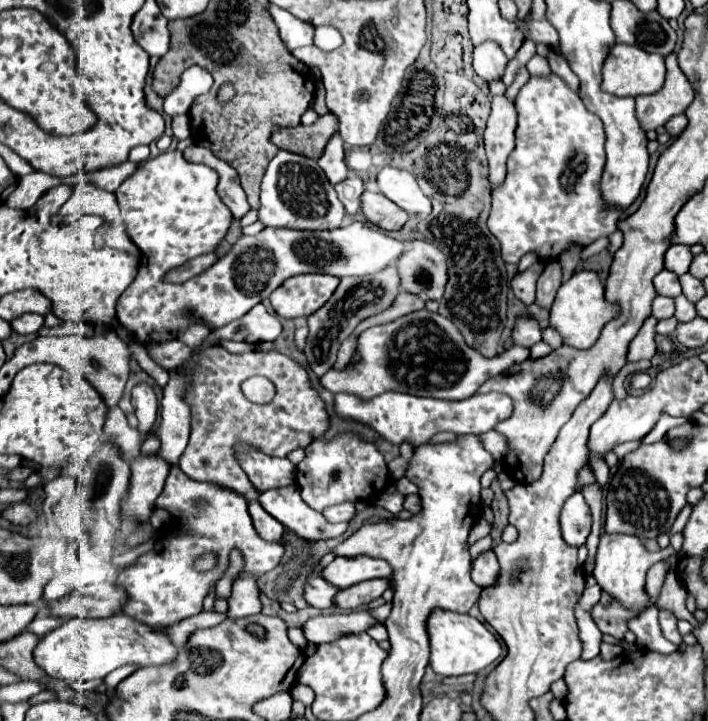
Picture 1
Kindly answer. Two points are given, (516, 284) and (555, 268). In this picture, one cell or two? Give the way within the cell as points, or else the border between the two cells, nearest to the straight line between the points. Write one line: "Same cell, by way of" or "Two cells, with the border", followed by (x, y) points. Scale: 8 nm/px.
Two cells, with the border (534, 303), (536, 299), (536, 282), (537, 279), (541, 276), (544, 266)

